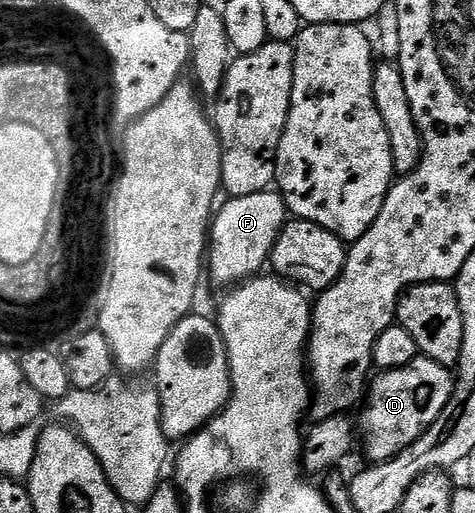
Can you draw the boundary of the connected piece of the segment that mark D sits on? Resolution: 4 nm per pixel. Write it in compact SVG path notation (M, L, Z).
M421 355L404 367L387 369L377 375L378 378L375 376L369 382L362 425L360 421L360 433L366 436L366 457L370 463L392 459L416 443L416 439L436 423L454 394L455 374L447 366Z

